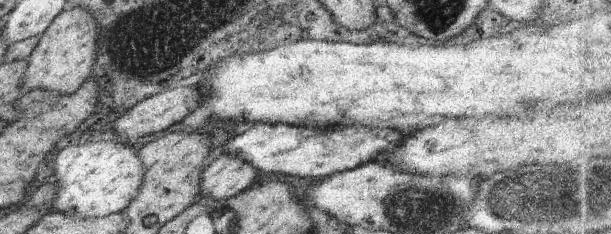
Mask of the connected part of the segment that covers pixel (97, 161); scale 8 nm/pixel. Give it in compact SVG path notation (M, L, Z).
M84 138L78 144L69 145L54 158L54 178L56 178L57 195L53 199L50 212L62 212L76 218L98 218L121 212L140 194L140 186L144 184L144 164L139 151L132 146L112 141Z

